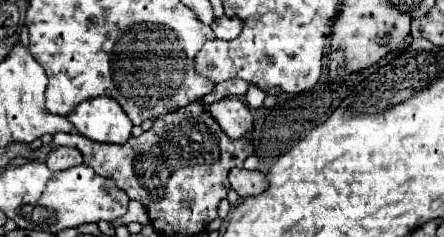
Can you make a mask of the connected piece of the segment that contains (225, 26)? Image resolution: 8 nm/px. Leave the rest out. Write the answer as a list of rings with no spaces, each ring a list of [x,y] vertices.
[[[218,17],[212,21],[212,31],[218,39],[234,39],[236,35],[240,35],[240,29],[242,29],[242,23],[240,19],[232,19],[232,17]]]

